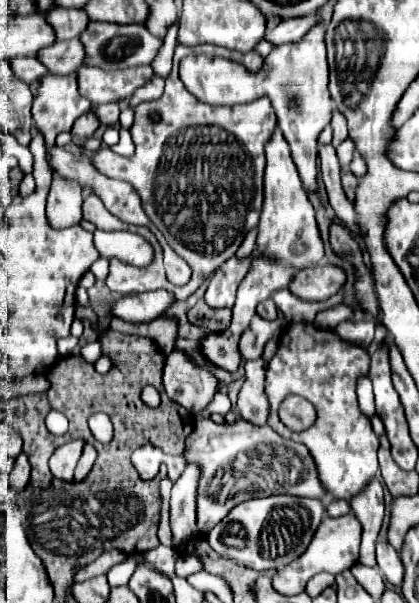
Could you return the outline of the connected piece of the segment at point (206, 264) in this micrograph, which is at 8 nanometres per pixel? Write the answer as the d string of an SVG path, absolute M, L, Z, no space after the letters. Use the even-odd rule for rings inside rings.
M177 46L177 48L175 48L175 56L173 56L173 70L171 70L171 74L167 76L167 86L165 86L163 96L161 96L159 100L155 100L155 102L143 102L143 104L139 104L139 106L133 108L133 110L135 110L135 122L133 122L133 126L131 126L131 136L133 136L133 144L135 144L135 154L133 154L131 158L125 158L125 156L113 154L111 150L99 150L99 152L95 154L95 158L93 158L93 166L95 166L103 176L109 176L109 178L115 178L115 180L125 180L125 182L129 182L129 184L137 190L137 194L141 196L141 202L143 202L143 210L145 210L145 214L149 216L149 220L165 234L169 246L173 246L173 250L177 250L177 254L179 254L181 258L185 258L187 264L191 266L193 278L191 278L191 282L189 282L187 286L183 286L183 288L169 286L171 294L175 294L175 298L177 298L175 304L177 304L177 302L185 302L185 300L203 284L203 278L211 276L225 260L229 260L231 256L235 256L235 252L237 252L239 244L243 242L247 230L251 230L251 228L257 226L257 222L259 222L259 212L261 212L261 204L263 204L265 144L271 140L271 134L273 134L273 130L275 130L275 126L277 126L277 124L275 124L275 112L273 112L271 104L269 104L269 98L259 98L259 100L255 100L255 102L241 104L241 106L211 106L211 104L199 102L199 100L183 86L183 82L179 80L179 62L181 62L181 58L185 58L187 54L191 54L191 48L187 48L187 46ZM151 112L159 112L159 114L161 114L161 120L159 120L159 122L151 122L151 120L149 120L149 114L151 114Z

